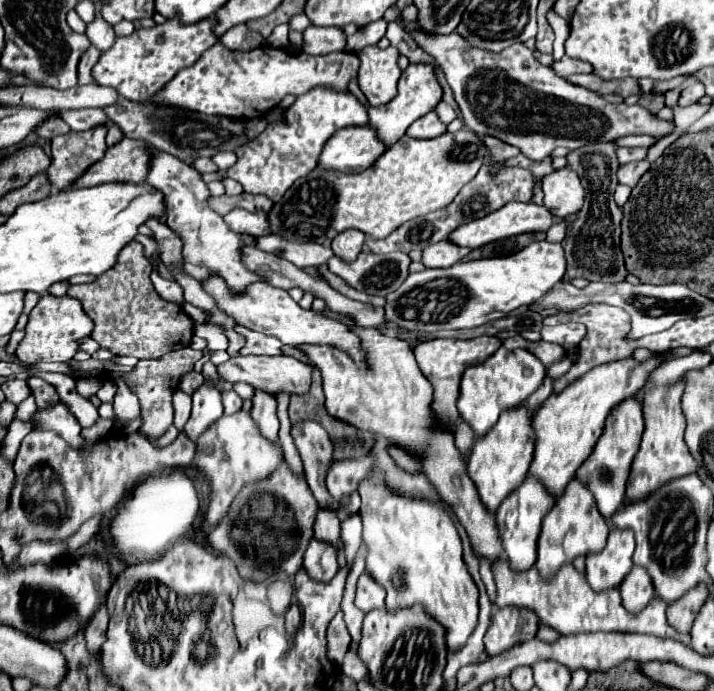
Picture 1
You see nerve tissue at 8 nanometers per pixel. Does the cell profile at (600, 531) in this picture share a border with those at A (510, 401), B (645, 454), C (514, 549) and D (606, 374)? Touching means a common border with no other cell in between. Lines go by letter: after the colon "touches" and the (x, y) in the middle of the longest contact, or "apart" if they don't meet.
A: apart
B: apart
C: touches (540, 530)
D: touches (565, 487)

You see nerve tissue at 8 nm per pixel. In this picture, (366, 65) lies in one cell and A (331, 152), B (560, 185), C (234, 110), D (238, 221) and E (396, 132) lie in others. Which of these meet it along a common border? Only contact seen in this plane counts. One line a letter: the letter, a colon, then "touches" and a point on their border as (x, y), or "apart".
A: apart
B: apart
C: touches (359, 65)
D: apart
E: touches (394, 94)

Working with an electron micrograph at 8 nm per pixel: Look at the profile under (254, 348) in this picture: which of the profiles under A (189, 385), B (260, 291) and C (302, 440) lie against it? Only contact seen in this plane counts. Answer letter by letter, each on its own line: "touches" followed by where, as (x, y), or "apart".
A: apart
B: touches (262, 333)
C: apart

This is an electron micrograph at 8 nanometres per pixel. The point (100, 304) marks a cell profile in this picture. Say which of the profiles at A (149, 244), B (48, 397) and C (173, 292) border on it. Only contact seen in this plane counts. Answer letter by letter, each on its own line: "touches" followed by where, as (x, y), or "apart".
A: touches (144, 253)
B: apart
C: touches (161, 295)

